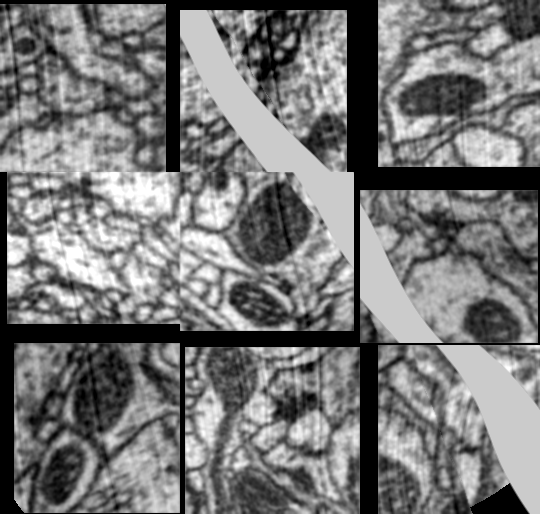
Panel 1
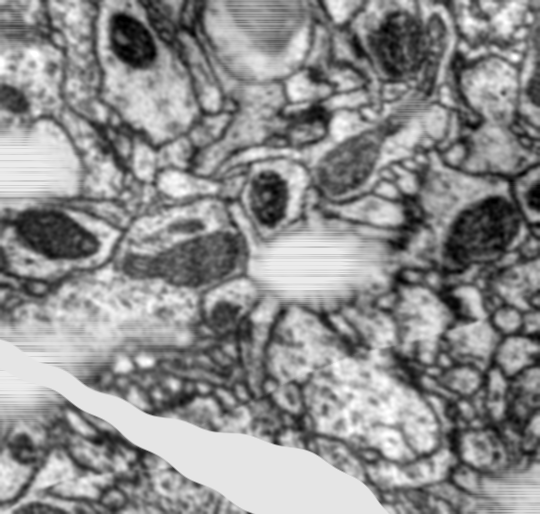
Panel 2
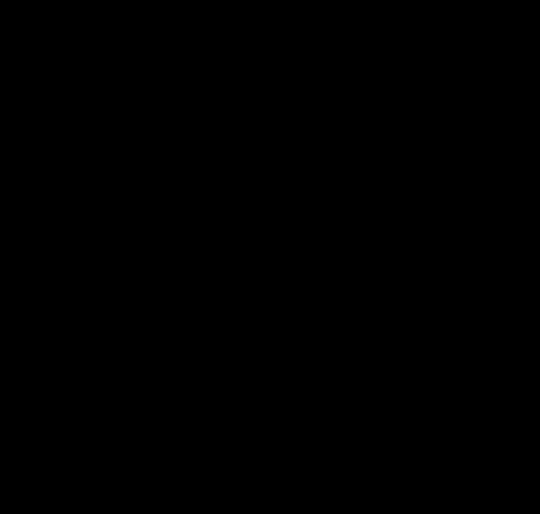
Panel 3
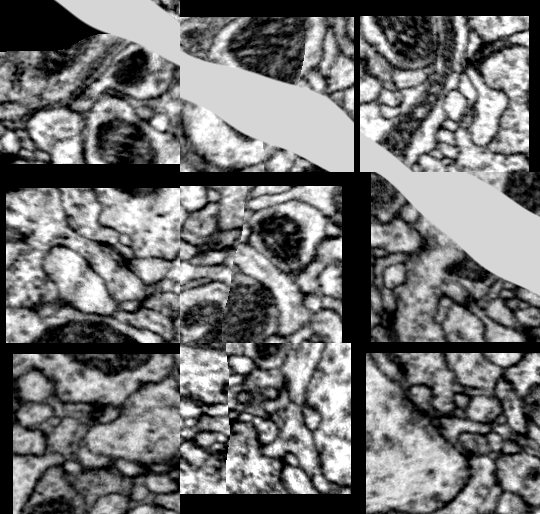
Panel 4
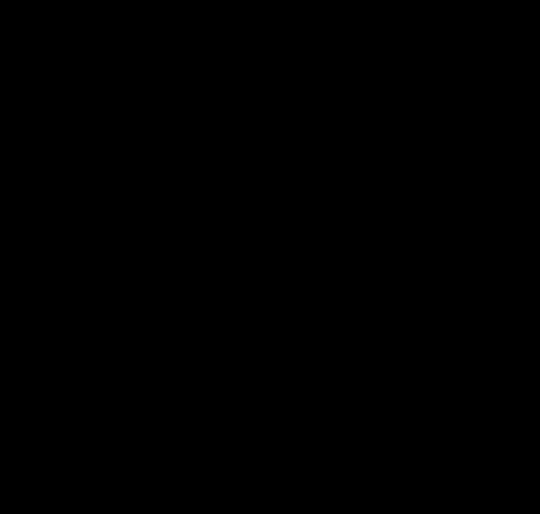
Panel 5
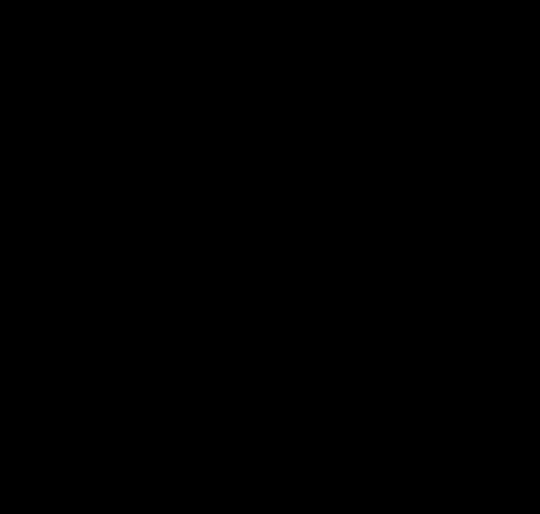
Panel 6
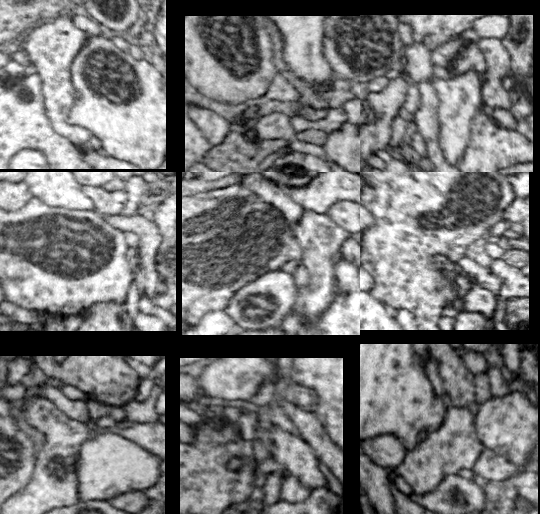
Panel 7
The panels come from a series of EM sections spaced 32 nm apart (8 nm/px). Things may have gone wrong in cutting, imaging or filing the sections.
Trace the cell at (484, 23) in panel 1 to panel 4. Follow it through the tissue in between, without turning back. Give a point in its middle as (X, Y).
(29, 415)

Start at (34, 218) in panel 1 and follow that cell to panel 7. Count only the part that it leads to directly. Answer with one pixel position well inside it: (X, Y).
(468, 324)

